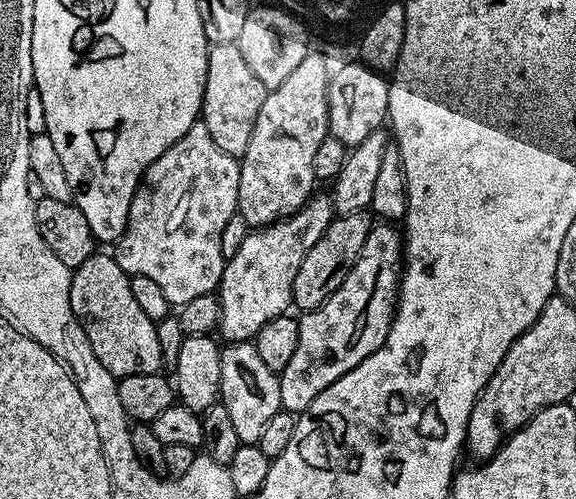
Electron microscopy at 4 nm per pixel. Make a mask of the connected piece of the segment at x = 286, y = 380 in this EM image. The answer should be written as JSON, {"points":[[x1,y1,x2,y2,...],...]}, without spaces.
{"points":[[391,224,372,225,369,236,365,236,365,248,361,248,361,256,357,256,357,264,349,268,349,276,341,280,337,292,333,292,325,304,298,315,297,349,279,375,283,409,293,411,296,416,302,414,329,384,357,368,365,356,385,344,385,336,389,336,391,321,395,318,402,272,400,231]]}

